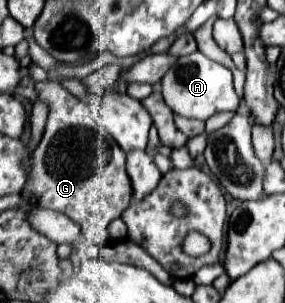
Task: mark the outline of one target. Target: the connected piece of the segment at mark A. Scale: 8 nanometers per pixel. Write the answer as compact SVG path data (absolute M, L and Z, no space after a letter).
M199 50L189 56L181 56L175 62L175 66L161 80L161 92L163 92L167 106L175 114L185 116L185 118L195 118L195 120L207 120L217 112L237 110L237 106L239 106L239 98L233 90L231 70L225 68L223 64L207 58Z

